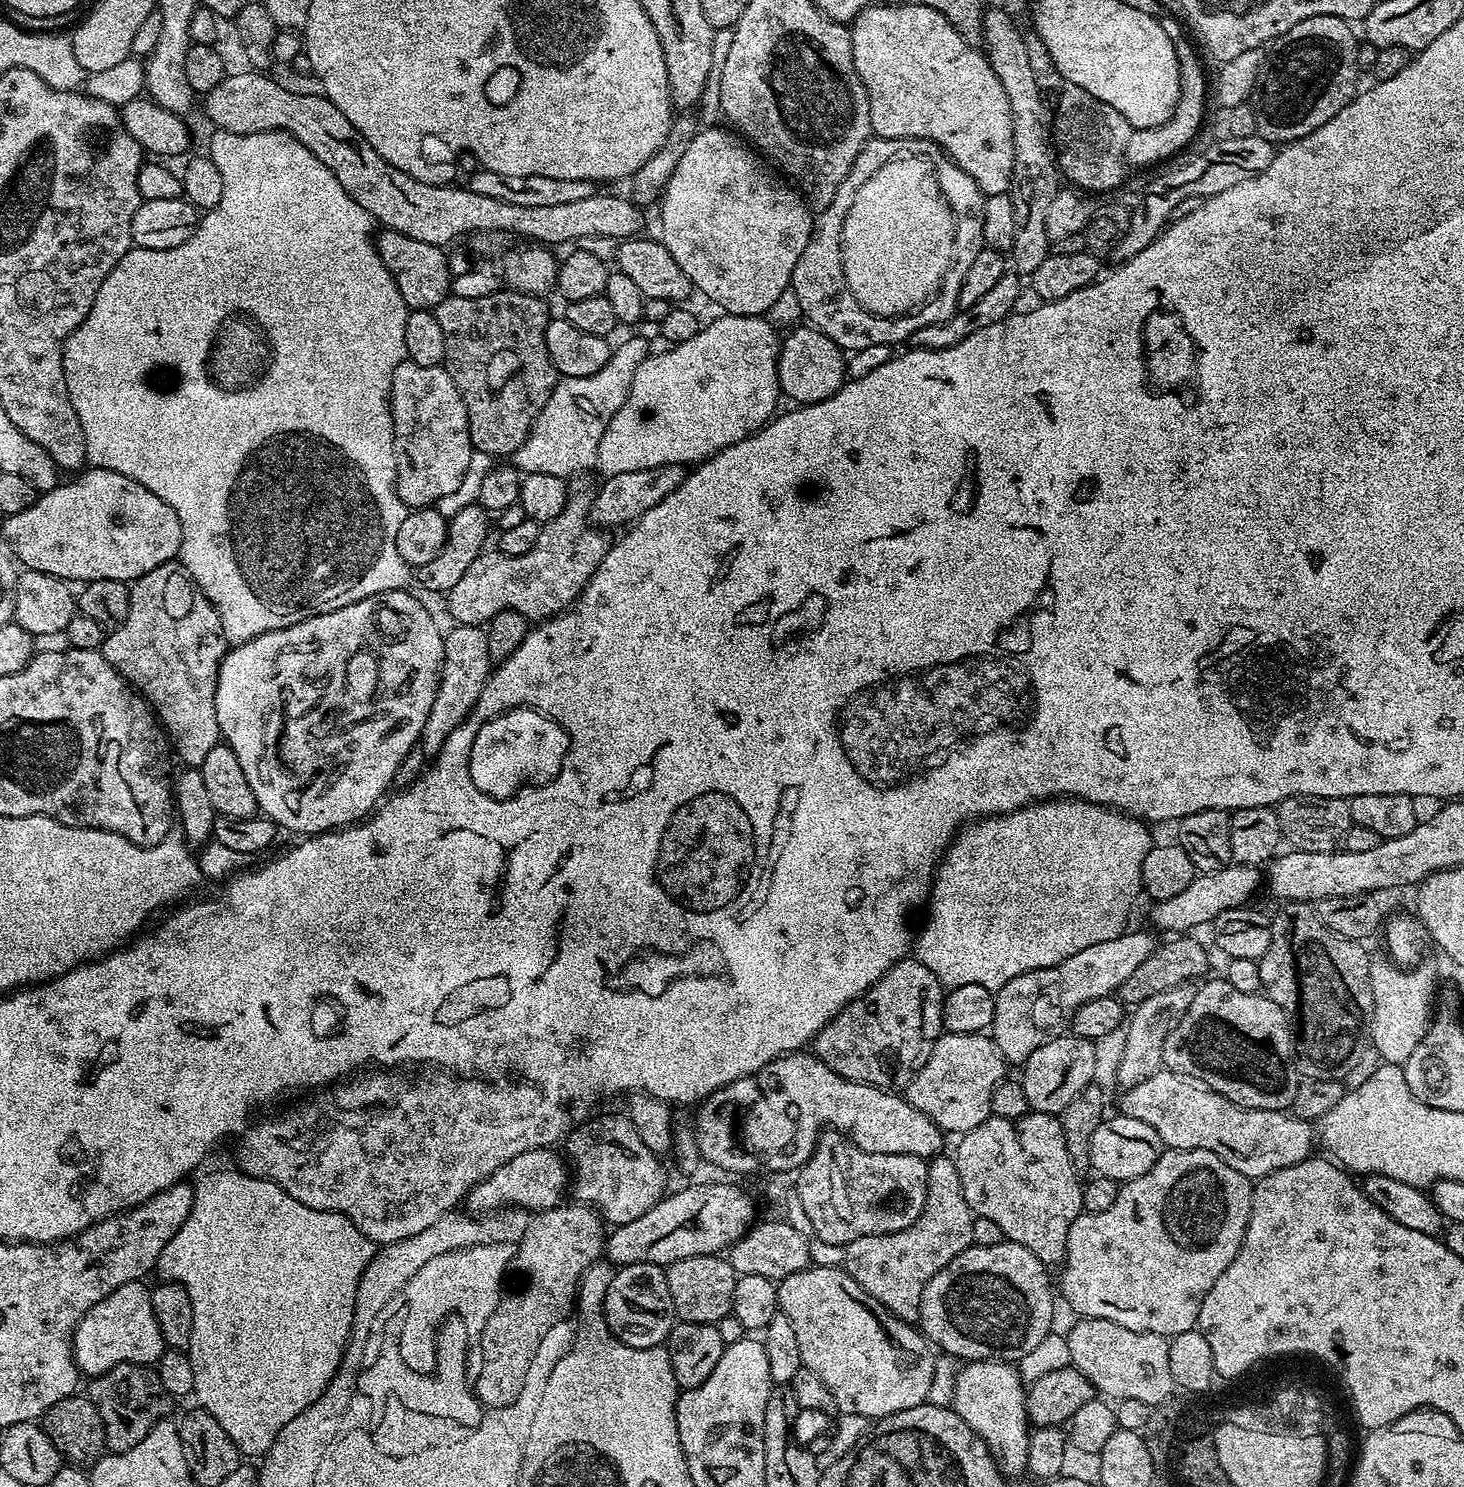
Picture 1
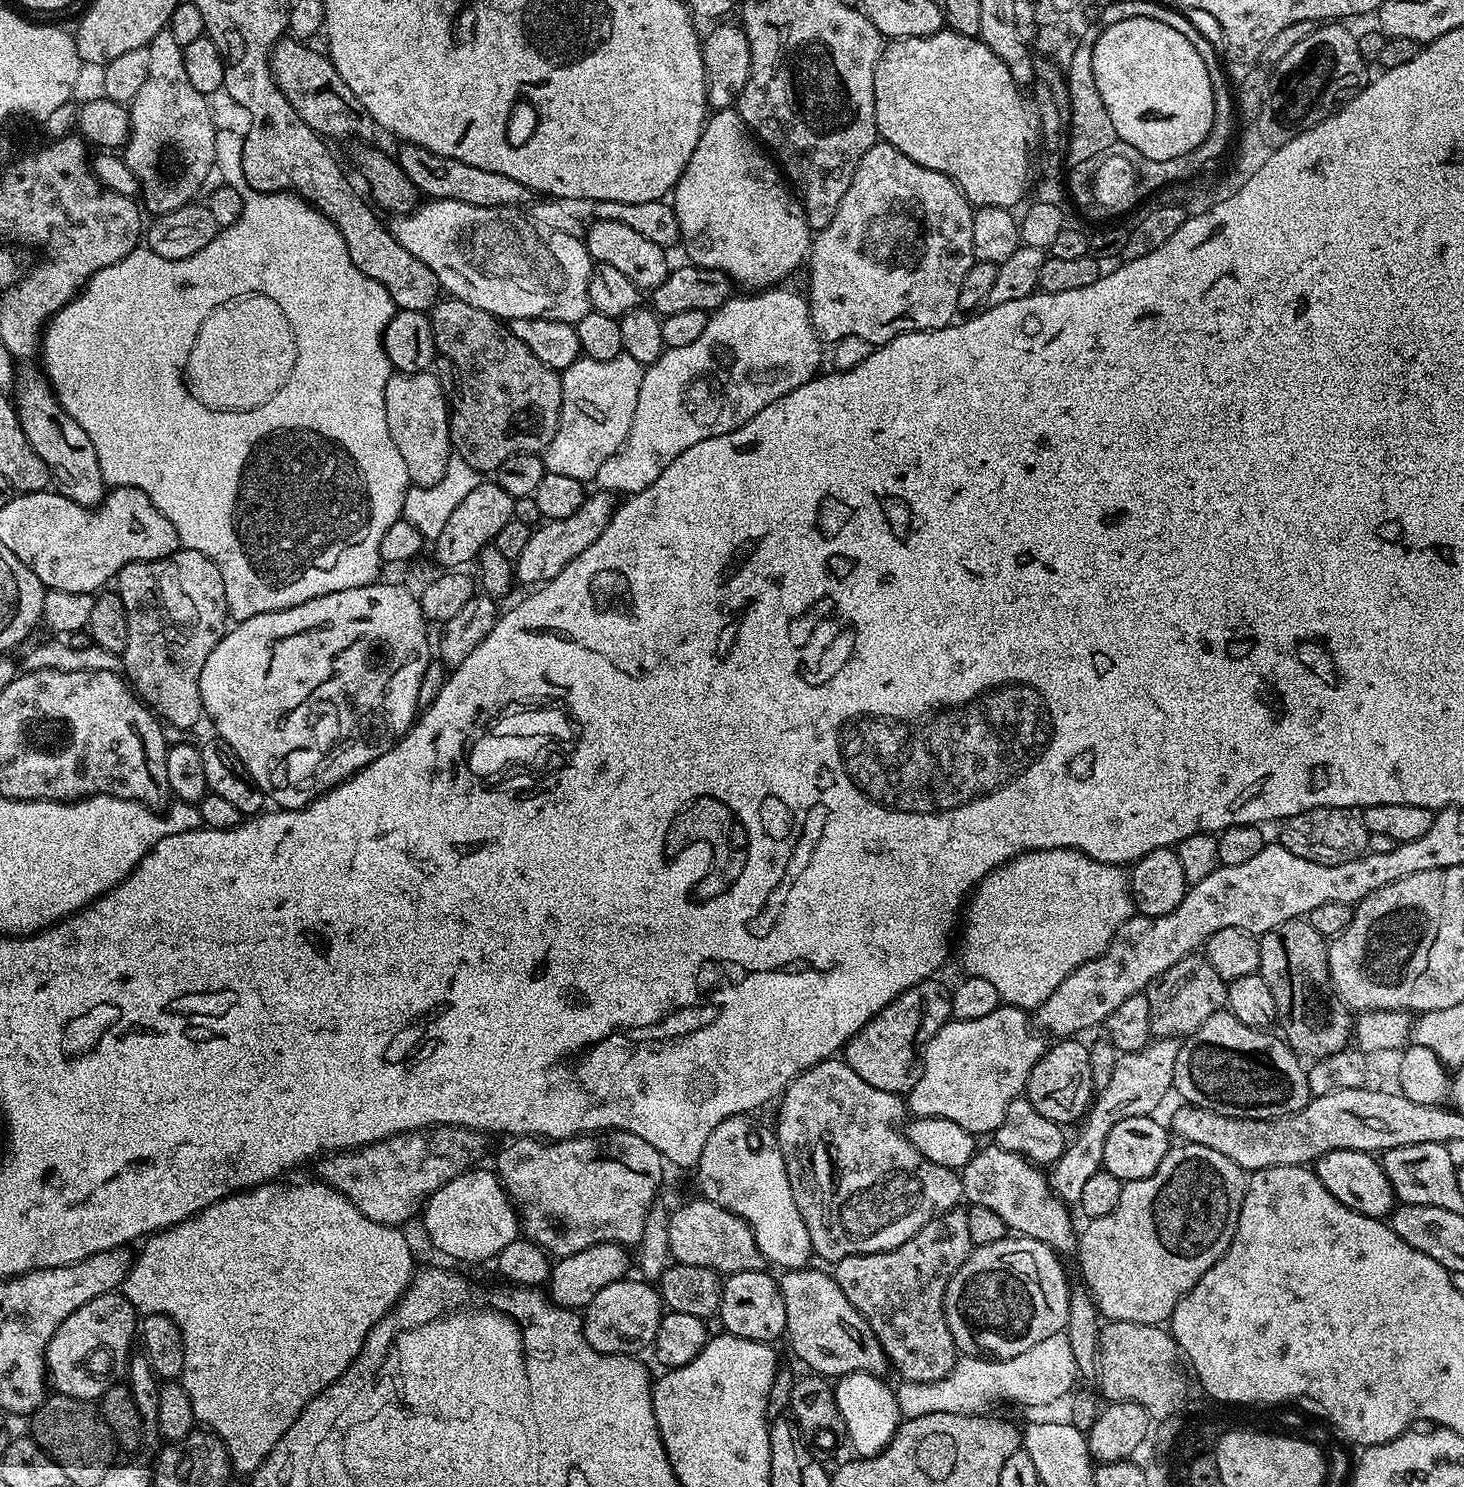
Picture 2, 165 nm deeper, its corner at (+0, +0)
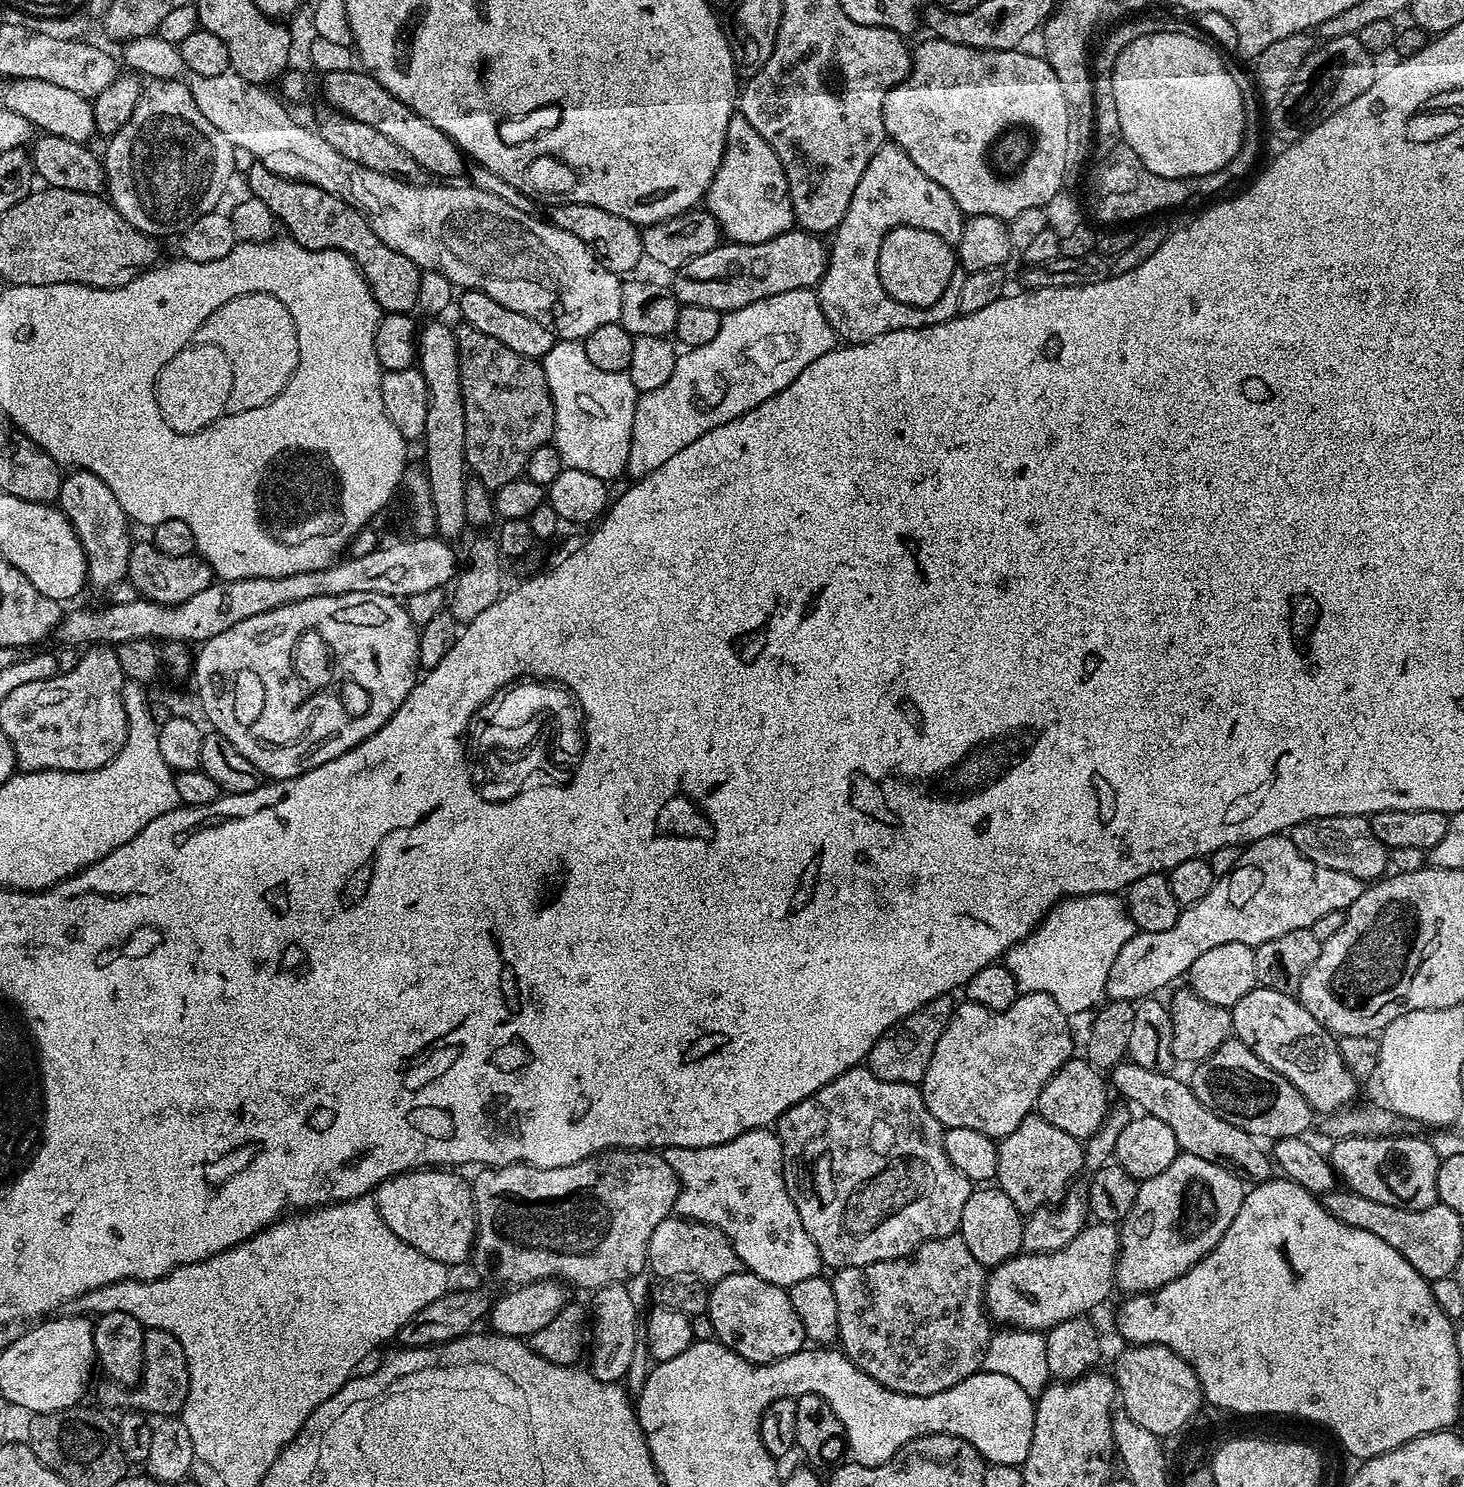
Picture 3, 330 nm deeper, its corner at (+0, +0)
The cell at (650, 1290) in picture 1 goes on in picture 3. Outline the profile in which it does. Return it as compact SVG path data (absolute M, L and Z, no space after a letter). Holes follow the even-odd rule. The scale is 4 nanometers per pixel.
M625 1283L623 1284L608 1284L606 1287L595 1289L591 1295L592 1306L590 1305L590 1345L588 1348L588 1362L589 1372L592 1376L598 1378L599 1381L607 1384L619 1383L623 1381L623 1377L627 1374L632 1360L636 1354L636 1336L638 1340L638 1320L636 1324L636 1304L627 1289L629 1288Z

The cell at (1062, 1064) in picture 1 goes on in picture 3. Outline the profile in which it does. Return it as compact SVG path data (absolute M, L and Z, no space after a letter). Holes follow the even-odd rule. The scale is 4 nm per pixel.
M1073 1058L1049 1078L1046 1086L1042 1086L1042 1094L1038 1094L1035 1111L1042 1118L1046 1118L1050 1126L1058 1126L1058 1130L1070 1134L1076 1140L1086 1142L1108 1117L1110 1103L1108 1104L1107 1091L1109 1092L1109 1089L1106 1087L1105 1077L1088 1060Z

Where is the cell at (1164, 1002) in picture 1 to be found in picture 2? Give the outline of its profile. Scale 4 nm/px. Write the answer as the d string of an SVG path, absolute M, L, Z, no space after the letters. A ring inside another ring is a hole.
M1175 1038L1153 1039L1145 1048L1137 1052L1125 1052L1119 1057L1114 1066L1110 1082L1105 1088L1099 1089L1098 1097L1092 1108L1087 1109L1082 1123L1079 1125L1080 1133L1071 1137L1070 1143L1065 1147L1064 1153L1050 1168L1050 1183L1053 1195L1064 1201L1068 1206L1079 1205L1082 1190L1086 1181L1096 1172L1101 1171L1106 1150L1106 1138L1110 1130L1122 1118L1138 1118L1139 1116L1152 1116L1155 1108L1164 1100L1164 1095L1173 1089L1174 1065L1177 1062L1178 1050L1181 1041Z

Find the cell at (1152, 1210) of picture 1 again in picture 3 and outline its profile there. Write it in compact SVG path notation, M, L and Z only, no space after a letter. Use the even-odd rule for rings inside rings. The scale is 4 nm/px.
M1180 1152L1162 1174L1154 1174L1154 1178L1139 1181L1134 1198L1134 1206L1130 1206L1130 1214L1119 1225L1120 1256L1116 1260L1115 1287L1124 1294L1137 1292L1153 1292L1186 1274L1226 1234L1230 1222L1234 1222L1234 1214L1238 1214L1238 1206L1242 1206L1246 1188L1240 1177L1228 1172L1214 1162L1206 1162L1206 1158L1194 1158L1194 1154Z

